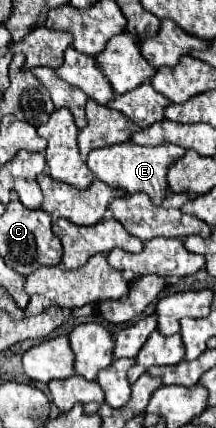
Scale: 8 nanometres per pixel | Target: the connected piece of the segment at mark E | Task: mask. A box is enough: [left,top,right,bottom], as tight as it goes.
[88,142,186,204]

